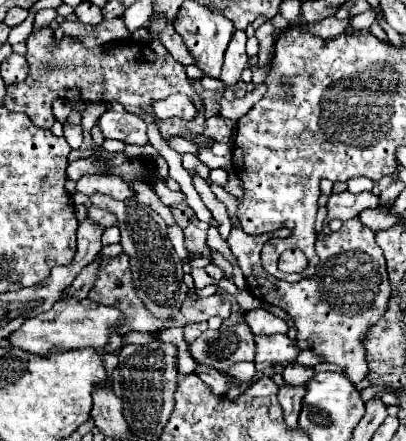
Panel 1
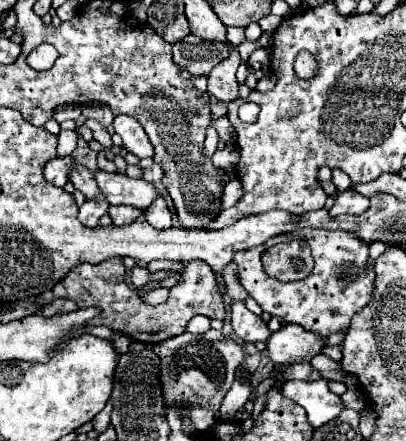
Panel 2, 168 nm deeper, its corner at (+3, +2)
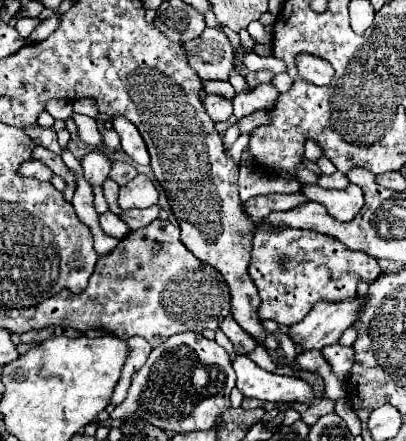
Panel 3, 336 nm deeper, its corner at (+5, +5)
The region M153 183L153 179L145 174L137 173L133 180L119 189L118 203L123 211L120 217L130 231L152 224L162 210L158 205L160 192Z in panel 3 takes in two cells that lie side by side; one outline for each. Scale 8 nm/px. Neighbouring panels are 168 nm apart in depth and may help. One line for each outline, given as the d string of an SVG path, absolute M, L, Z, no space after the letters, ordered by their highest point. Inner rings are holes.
M137 173L133 180L121 186L118 193L118 203L122 210L142 209L158 205L159 191L153 184L153 179L145 174Z
M154 205L149 208L128 209L122 210L120 217L123 223L129 226L130 231L144 228L148 224L152 224L153 220L158 218L159 211L162 208L159 205Z

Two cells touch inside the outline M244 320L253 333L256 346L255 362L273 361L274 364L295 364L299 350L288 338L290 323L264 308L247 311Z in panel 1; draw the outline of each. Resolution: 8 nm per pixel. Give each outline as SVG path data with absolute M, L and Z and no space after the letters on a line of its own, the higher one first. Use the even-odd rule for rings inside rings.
M264 308L247 311L244 315L244 320L247 321L254 336L286 334L290 327L290 323L269 313Z
M287 334L255 335L255 362L273 361L274 364L295 364L299 350Z

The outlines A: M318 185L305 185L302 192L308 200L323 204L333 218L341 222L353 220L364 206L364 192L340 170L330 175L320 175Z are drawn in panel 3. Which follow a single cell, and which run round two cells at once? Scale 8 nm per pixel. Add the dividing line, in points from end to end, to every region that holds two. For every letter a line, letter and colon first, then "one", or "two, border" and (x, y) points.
A: two, border (349, 182), (341, 189), (327, 189), (317, 185)

